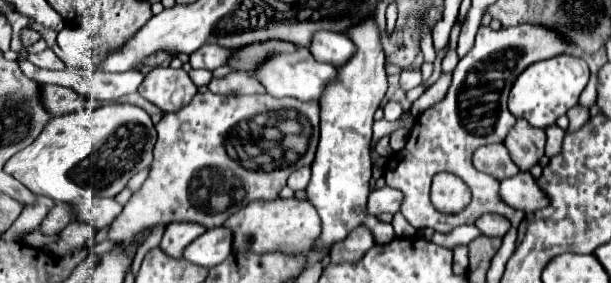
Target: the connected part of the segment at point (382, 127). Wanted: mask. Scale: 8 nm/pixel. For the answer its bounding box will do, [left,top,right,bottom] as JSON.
[372,120,412,148]

